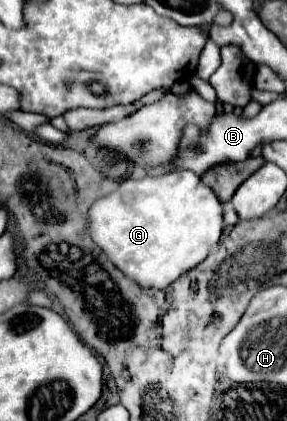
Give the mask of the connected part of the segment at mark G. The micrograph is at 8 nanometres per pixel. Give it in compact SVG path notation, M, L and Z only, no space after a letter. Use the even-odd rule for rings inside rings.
M190 170L128 178L88 210L94 244L142 288L162 290L202 262L222 234L222 204Z

